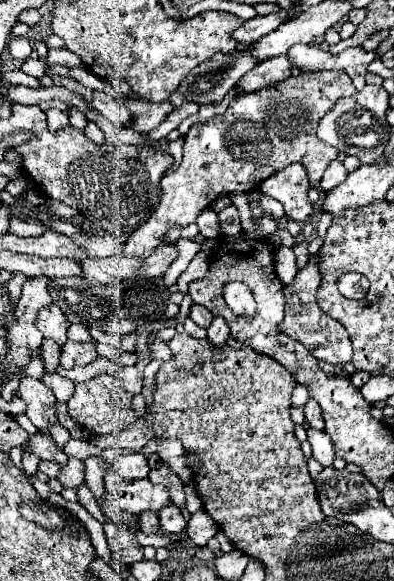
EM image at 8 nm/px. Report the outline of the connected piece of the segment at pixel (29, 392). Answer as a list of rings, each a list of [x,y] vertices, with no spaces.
[[[30,377],[22,379],[22,383],[18,385],[18,397],[24,399],[28,407],[28,419],[38,429],[46,429],[58,443],[58,447],[64,447],[70,441],[70,433],[56,419],[56,397],[42,381]]]

